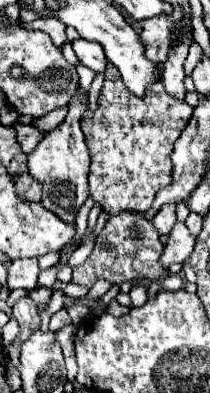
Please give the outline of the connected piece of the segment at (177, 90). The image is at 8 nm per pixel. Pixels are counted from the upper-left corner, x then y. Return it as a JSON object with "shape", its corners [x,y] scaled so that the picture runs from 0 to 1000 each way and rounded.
{"shape":[[[895,87],[876,92],[838,92],[838,102],[857,102],[867,112],[829,117],[819,122],[819,137],[800,148],[800,158],[781,158],[781,193],[771,193],[771,214],[790,224],[790,234],[848,254],[876,254],[876,239],[886,239],[886,224],[867,214],[876,204],[876,153],[895,142],[895,117],[914,107],[914,97]]]}

